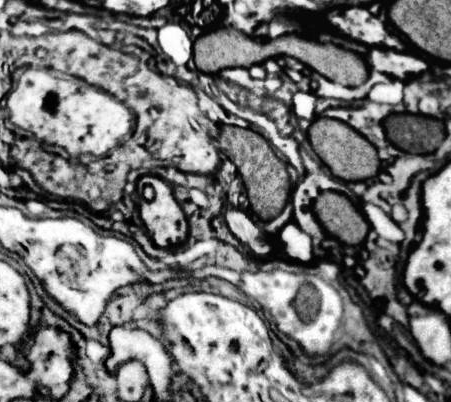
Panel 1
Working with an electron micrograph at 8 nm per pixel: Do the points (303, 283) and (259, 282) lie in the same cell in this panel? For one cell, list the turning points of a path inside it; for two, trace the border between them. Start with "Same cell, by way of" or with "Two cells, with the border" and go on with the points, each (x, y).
Same cell, by way of (259, 288)

